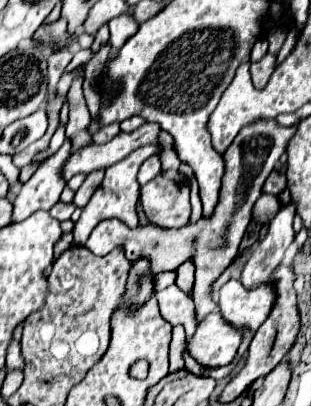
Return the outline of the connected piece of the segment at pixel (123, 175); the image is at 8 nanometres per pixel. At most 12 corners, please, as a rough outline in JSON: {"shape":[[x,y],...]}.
{"shape":[[138,147],[92,193],[74,225],[84,245],[100,221],[138,225],[138,169],[157,152],[162,171],[178,170],[174,148]]}

